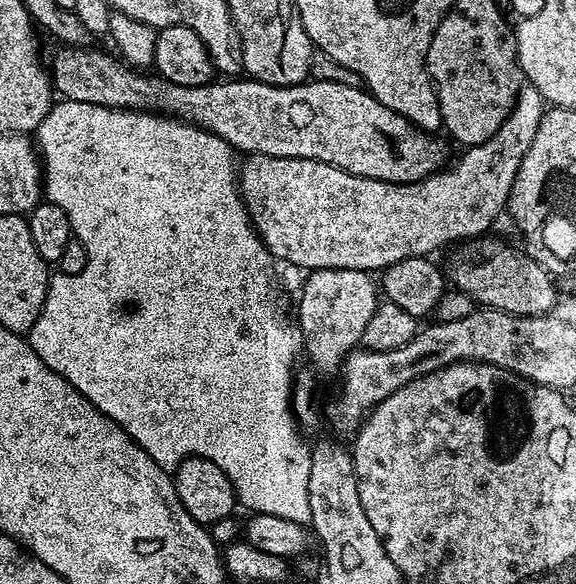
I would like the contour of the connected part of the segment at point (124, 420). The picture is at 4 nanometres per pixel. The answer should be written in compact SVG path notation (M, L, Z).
M59 102L51 107L49 114L39 123L37 129L37 152L41 157L42 183L45 185L45 196L50 203L61 206L65 210L65 218L69 218L71 231L74 239L79 240L87 251L87 265L81 274L65 276L55 274L47 281L47 297L43 303L44 308L39 315L39 322L32 326L29 333L29 343L32 350L39 355L41 362L49 366L49 370L62 372L66 380L70 380L72 386L78 388L79 393L87 398L97 410L101 410L110 420L116 421L118 427L126 430L133 437L135 443L141 444L146 452L150 452L154 460L159 461L161 467L174 470L178 468L179 461L192 455L198 454L206 460L214 460L221 470L229 478L229 482L235 491L235 499L240 505L251 508L252 513L264 512L273 514L277 518L289 518L289 522L295 522L304 526L310 525L311 511L309 510L309 466L311 465L311 448L303 445L303 440L299 437L300 429L297 427L297 417L294 411L289 410L289 376L287 372L294 373L295 368L295 347L298 349L301 344L301 336L294 323L287 324L283 316L279 316L279 296L275 293L275 266L271 252L263 244L263 239L255 231L255 226L251 222L251 215L247 213L247 206L243 202L243 193L239 190L237 179L237 159L236 153L221 138L217 138L211 132L197 127L196 124L186 122L167 122L171 124L75 124L76 105L70 102Z

